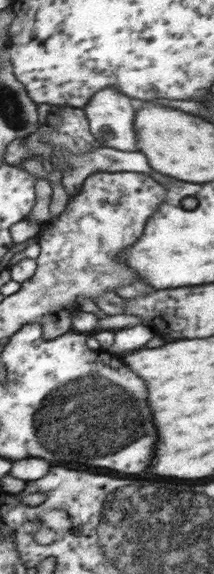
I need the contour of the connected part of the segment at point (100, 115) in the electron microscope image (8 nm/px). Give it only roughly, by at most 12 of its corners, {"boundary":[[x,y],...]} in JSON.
{"boundary":[[108,87],[85,107],[104,146],[138,151],[134,98]]}

